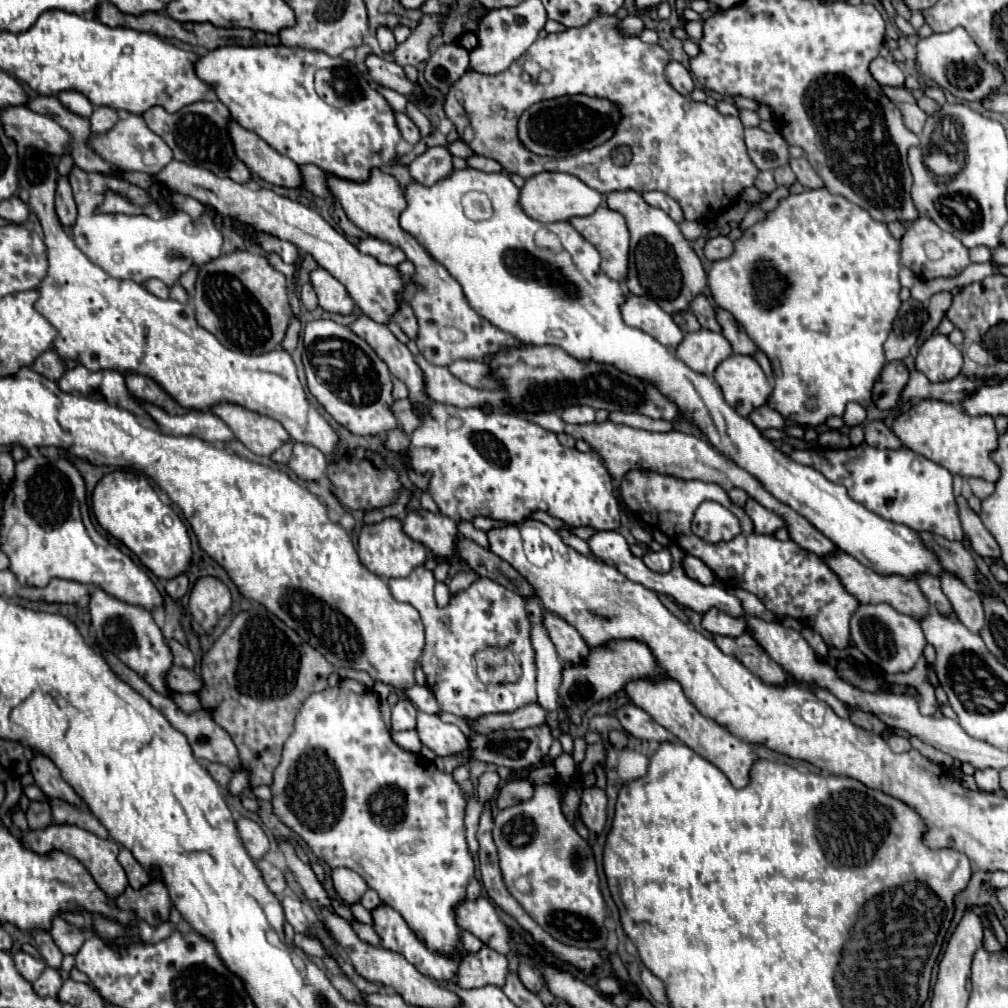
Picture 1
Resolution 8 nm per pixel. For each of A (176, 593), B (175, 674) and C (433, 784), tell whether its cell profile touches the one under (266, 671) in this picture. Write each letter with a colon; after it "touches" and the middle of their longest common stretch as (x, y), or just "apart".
A: apart
B: touches (200, 683)
C: touches (292, 730)

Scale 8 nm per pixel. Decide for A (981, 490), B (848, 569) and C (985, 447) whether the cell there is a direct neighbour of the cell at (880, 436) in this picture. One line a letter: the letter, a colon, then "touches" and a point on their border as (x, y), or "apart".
A: apart
B: apart
C: touches (897, 436)

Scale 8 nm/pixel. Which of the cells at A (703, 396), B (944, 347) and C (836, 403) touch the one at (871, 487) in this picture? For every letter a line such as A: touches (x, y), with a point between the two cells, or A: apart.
A: touches (851, 495)
B: apart
C: apart

